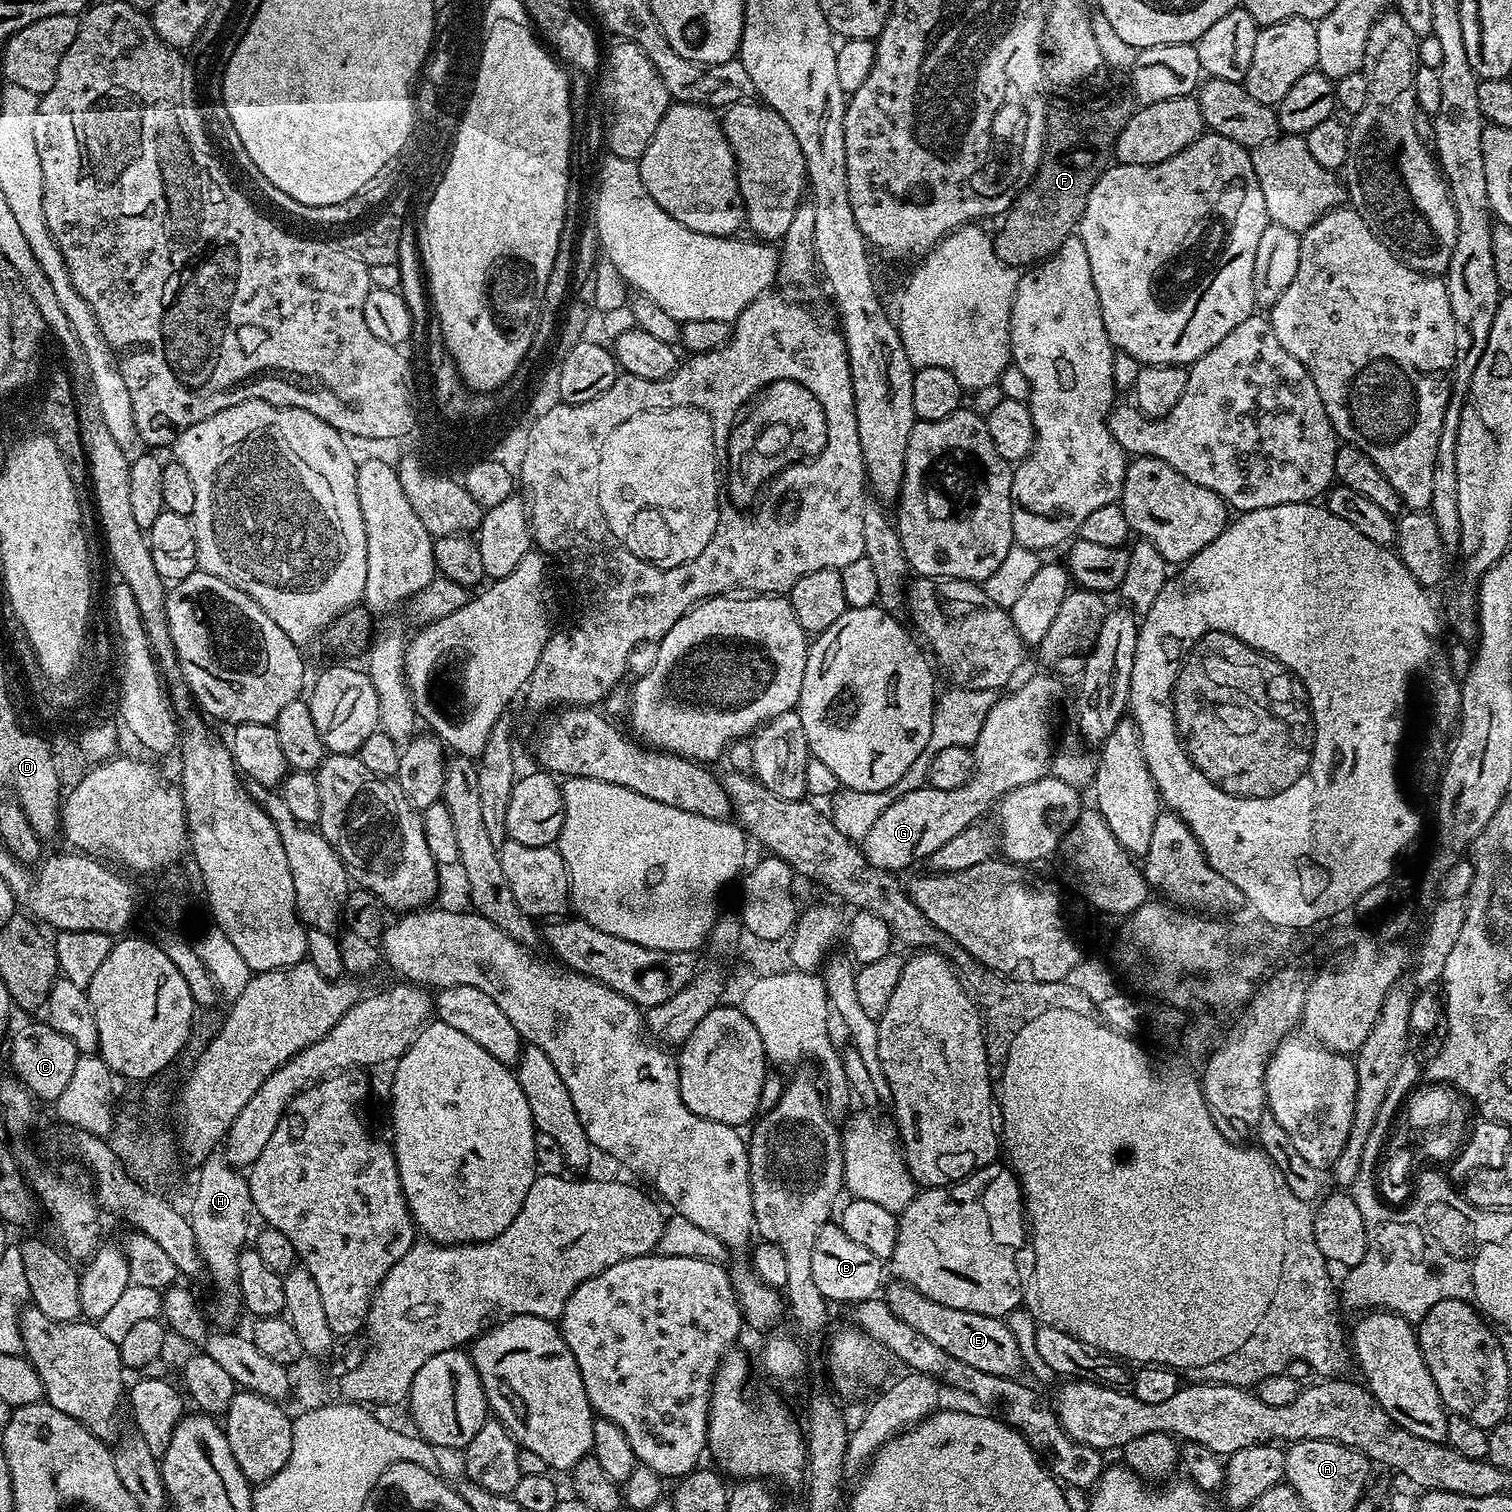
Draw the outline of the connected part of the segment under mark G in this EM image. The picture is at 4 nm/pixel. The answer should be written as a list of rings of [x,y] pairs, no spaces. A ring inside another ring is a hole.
[[[1043,675],[1030,677],[1013,692],[1005,691],[1001,700],[992,700],[992,708],[986,714],[972,748],[972,777],[958,786],[958,790],[938,790],[931,786],[918,788],[898,798],[879,815],[862,841],[863,854],[875,868],[900,874],[916,859],[927,861],[934,850],[946,846],[950,838],[977,823],[983,817],[980,815],[988,807],[997,805],[1004,795],[1043,778],[1054,755],[1052,715],[1064,692],[1061,677]]]

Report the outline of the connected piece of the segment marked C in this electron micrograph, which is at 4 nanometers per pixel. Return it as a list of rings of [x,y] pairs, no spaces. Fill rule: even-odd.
[[[47,1022],[24,1024],[16,1033],[13,1031],[12,1045],[8,1048],[8,1060],[12,1063],[11,1075],[15,1076],[37,1101],[54,1102],[66,1090],[70,1078],[74,1075],[74,1062],[78,1062],[81,1053],[76,1051],[74,1042],[66,1034],[58,1034]]]

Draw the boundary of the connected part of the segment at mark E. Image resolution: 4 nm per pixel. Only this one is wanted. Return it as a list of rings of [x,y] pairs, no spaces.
[[[893,1279],[891,1283],[882,1292],[885,1303],[902,1323],[912,1326],[923,1337],[930,1338],[934,1346],[940,1346],[967,1366],[974,1366],[976,1370],[985,1371],[986,1374],[1007,1378],[1019,1370],[1020,1344],[1016,1341],[1015,1334],[1004,1325],[1003,1319],[966,1310],[954,1310],[950,1306],[942,1306],[942,1302],[934,1302],[918,1294],[914,1286],[904,1284],[901,1280]]]

